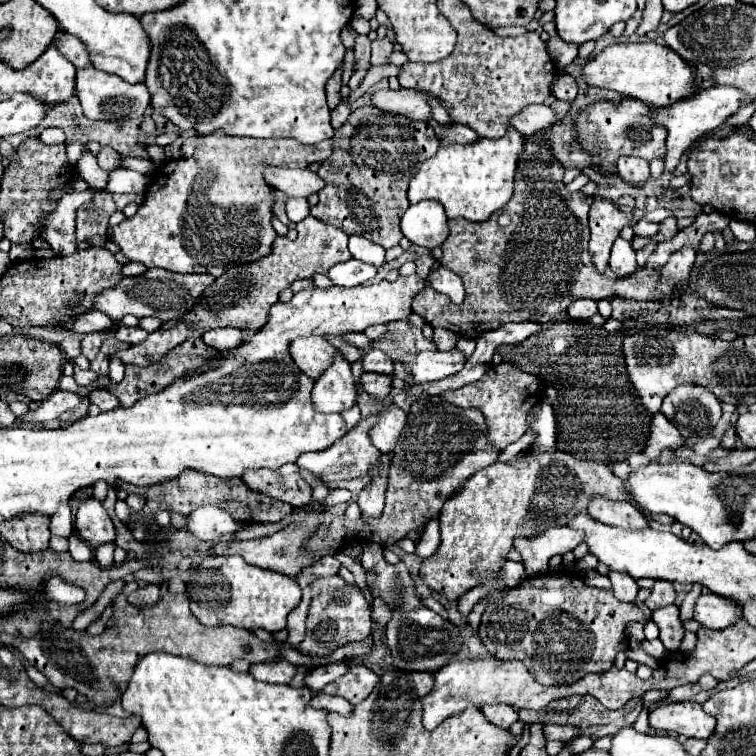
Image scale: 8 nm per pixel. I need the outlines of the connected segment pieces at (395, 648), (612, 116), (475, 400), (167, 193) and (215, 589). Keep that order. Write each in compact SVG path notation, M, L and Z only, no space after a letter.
M370 543L364 545L362 567L378 575L376 587L384 597L384 601L390 603L390 607L394 609L394 615L386 625L386 645L394 667L402 671L436 673L440 667L450 663L452 657L460 651L460 629L452 621L440 617L438 613L422 605L422 599L418 599L414 591L414 581L410 579L406 565L402 561L398 565L388 565L382 557L382 547Z
M626 99L620 105L614 103L594 103L588 105L578 117L578 135L580 143L590 153L602 153L604 161L616 163L620 155L636 155L646 161L654 157L662 157L666 153L666 129L650 121L648 105L638 99Z
M500 363L492 365L480 381L444 393L444 399L458 407L478 407L486 417L490 441L498 449L504 449L506 445L518 441L528 429L526 415L530 413L530 407L534 407L534 403L540 403L542 399L542 381L530 373L520 371L512 363Z
M216 131L204 139L202 147L198 147L192 157L166 161L152 179L146 201L140 205L136 215L116 227L108 227L108 239L114 241L130 261L140 261L148 269L162 267L172 273L210 273L220 277L232 263L250 263L270 253L276 237L270 223L274 199L262 177L262 169L266 165L308 167L314 161L328 159L330 153L330 141L322 141L320 145L304 145L296 139L254 139Z
M236 555L206 557L190 581L192 583L186 583L190 609L206 627L234 625L248 631L266 629L276 633L286 627L288 613L300 603L302 597L302 589L294 577L262 567L252 567Z

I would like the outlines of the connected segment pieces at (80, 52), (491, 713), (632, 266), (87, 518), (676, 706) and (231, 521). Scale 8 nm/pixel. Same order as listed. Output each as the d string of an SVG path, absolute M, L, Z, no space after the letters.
M60 33L58 35L58 41L54 41L54 45L62 51L64 57L68 57L68 61L72 61L76 65L76 69L82 69L82 67L86 67L90 63L86 45L78 37Z
M486 705L486 707L482 707L482 713L484 713L484 717L486 717L490 723L498 725L500 729L510 729L510 725L512 725L514 721L518 721L516 709L506 707L506 705L498 705L498 707Z
M620 237L614 241L612 253L610 253L610 267L616 273L616 277L626 277L638 269L634 249L628 241L624 241Z
M86 497L80 501L78 513L76 513L76 529L80 537L88 541L92 547L98 547L116 539L112 519L108 517L102 501L98 501L96 497Z
M680 701L666 703L650 711L650 727L676 731L686 737L708 739L716 727L716 719L714 715L706 713L700 703Z
M200 507L188 515L188 529L202 541L214 541L218 535L240 531L246 523L238 523L226 509Z

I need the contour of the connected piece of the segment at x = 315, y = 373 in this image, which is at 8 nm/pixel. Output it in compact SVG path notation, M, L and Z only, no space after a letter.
M298 337L290 343L290 355L300 371L318 379L320 373L334 361L336 351L324 337Z

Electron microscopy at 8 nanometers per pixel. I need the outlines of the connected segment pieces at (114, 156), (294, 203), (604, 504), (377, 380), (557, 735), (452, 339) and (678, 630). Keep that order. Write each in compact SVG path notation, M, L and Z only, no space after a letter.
M100 147L96 159L104 171L112 171L112 169L120 167L120 155L112 147Z
M290 197L286 203L286 215L292 223L300 223L302 219L306 219L310 215L310 205L306 199L294 199Z
M594 497L588 503L588 515L600 523L622 527L622 529L640 529L648 525L644 513L632 507L628 501L614 503L602 497Z
M362 373L360 385L366 393L384 399L392 389L392 377L390 375L378 375L378 373Z
M542 725L544 729L544 737L548 739L548 741L562 741L562 743L566 743L566 741L570 741L580 729L576 729L576 727L568 727L568 725Z
M434 329L434 343L440 351L452 349L452 343L456 343L456 333L446 329Z
M670 605L670 607L656 609L652 613L652 621L660 629L660 641L664 643L664 647L666 649L680 649L684 627L682 627L682 621L678 617L678 607Z

